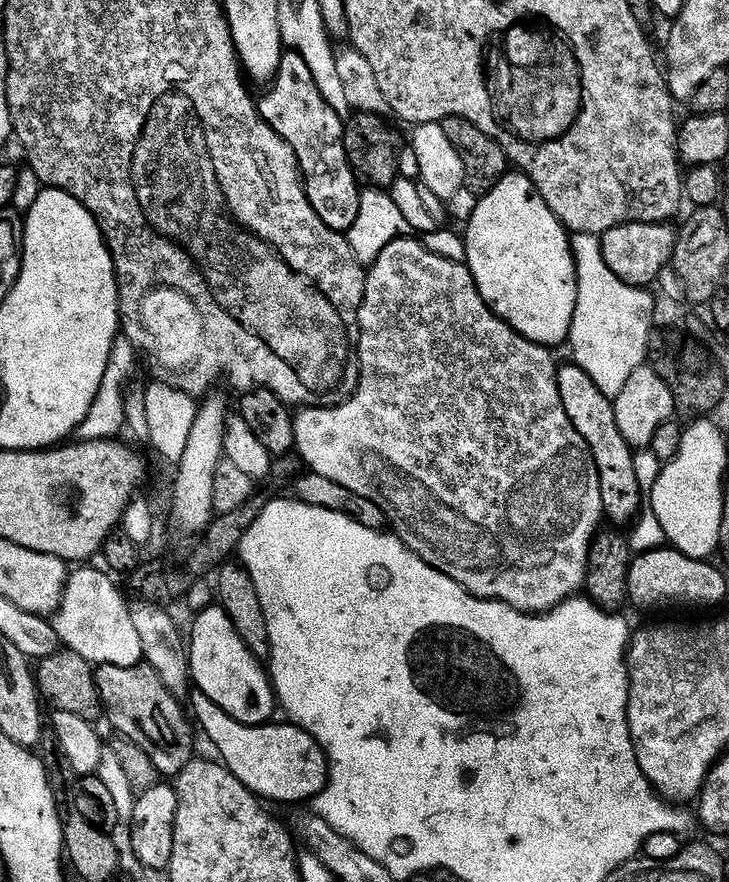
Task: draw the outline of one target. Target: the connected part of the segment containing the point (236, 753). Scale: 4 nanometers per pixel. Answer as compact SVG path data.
M196 692L191 700L190 712L199 731L201 728L205 738L216 747L215 755L220 763L225 764L230 774L234 774L253 796L265 796L280 804L296 804L299 800L311 801L324 789L324 783L328 781L328 760L306 730L291 722L243 724L230 718L222 706L210 702L210 698L201 692Z

